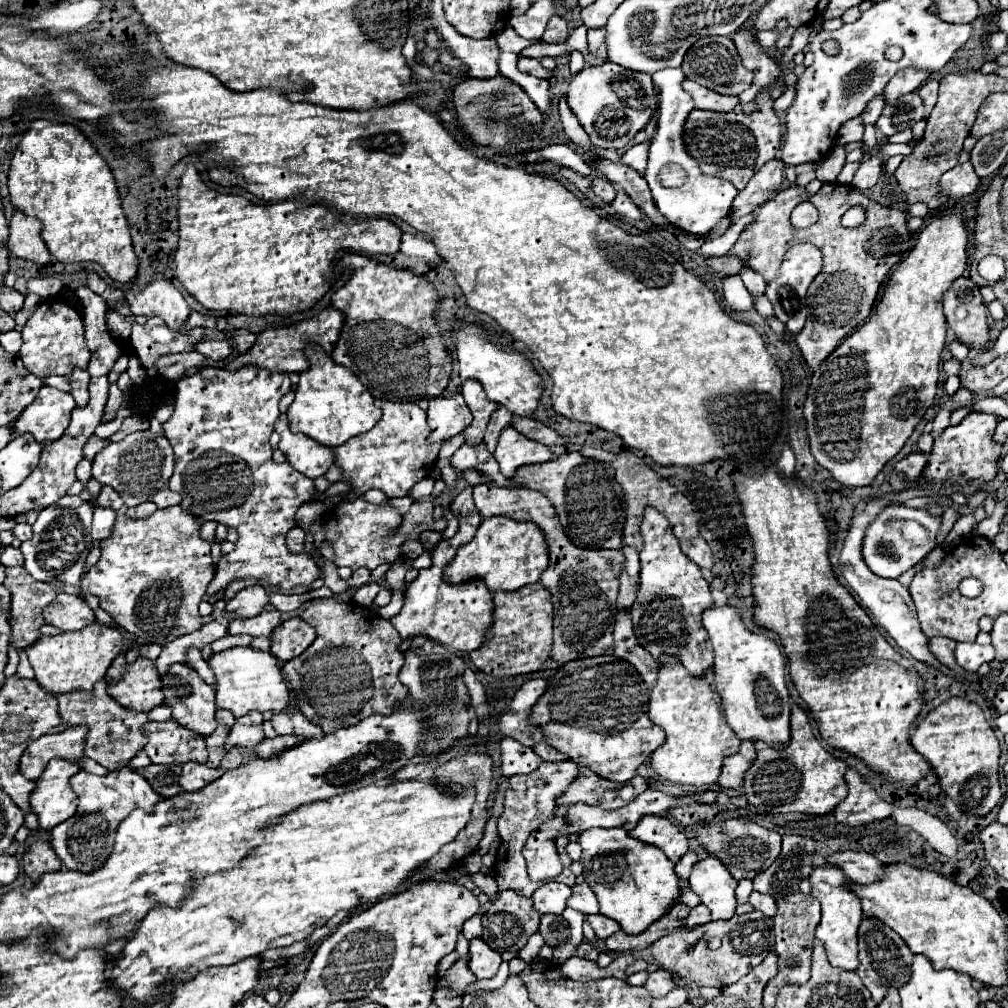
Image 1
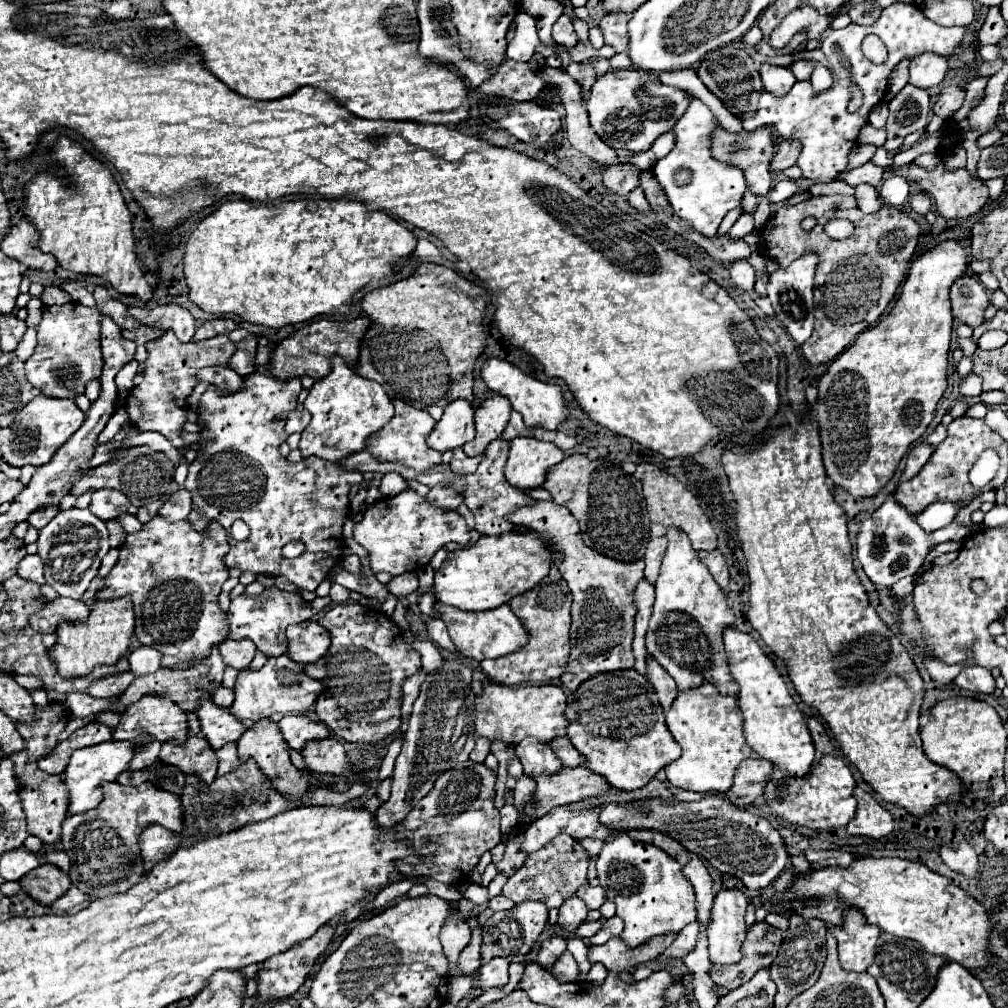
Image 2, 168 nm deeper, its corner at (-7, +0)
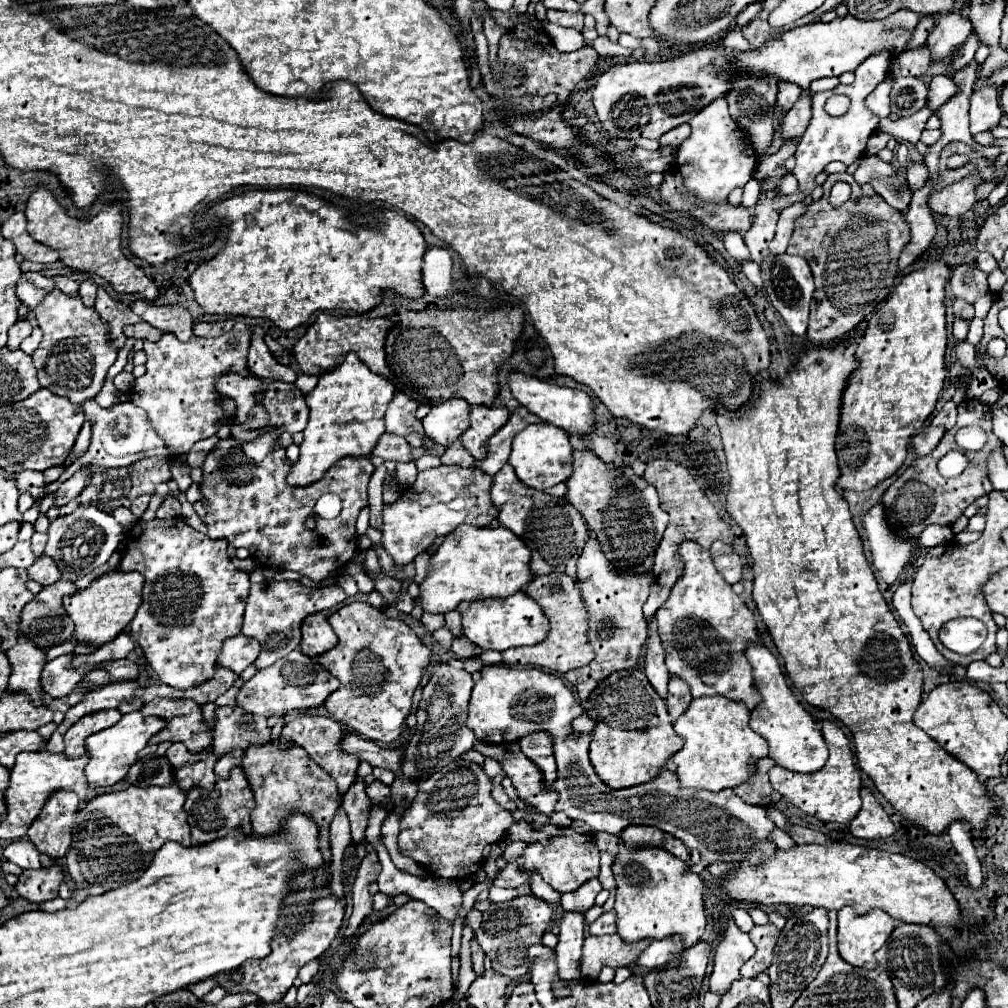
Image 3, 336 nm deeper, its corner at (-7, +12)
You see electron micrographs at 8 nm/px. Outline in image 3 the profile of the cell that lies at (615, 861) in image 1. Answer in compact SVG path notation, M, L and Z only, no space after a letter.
M620 842L618 856L614 860L616 876L616 926L624 942L640 942L644 938L664 940L668 936L682 936L688 948L694 946L706 928L706 914L702 906L702 880L698 874L686 870L686 862L672 858L662 848L628 850Z

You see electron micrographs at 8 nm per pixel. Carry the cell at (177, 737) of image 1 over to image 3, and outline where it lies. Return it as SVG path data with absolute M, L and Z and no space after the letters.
M172 744L166 752L166 758L174 770L174 784L178 784L180 790L192 790L194 786L202 786L206 790L214 788L216 774L214 774L214 762L218 760L216 754L210 750L202 754L190 754L186 746Z

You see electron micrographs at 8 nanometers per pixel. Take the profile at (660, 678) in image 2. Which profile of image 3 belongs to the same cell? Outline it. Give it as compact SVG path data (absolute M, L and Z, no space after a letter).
M676 676L670 678L666 706L668 706L672 722L676 722L676 718L686 712L686 706L690 706L690 702L692 702L692 694L690 694L690 688L686 686L686 682Z

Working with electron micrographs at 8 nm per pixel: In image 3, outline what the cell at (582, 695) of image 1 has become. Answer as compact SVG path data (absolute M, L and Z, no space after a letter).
M624 670L608 676L592 692L596 706L588 714L596 720L590 742L590 762L600 780L612 790L638 786L658 776L666 760L682 748L682 738L674 732L664 700L654 694L644 672Z

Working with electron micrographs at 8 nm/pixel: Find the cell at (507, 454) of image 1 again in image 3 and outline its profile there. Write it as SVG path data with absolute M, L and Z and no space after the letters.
M544 422L530 424L514 436L512 454L508 462L514 468L516 476L530 488L546 490L550 486L566 482L566 478L570 478L572 474L572 446L570 446L568 434L562 428L556 428L552 424L544 424Z

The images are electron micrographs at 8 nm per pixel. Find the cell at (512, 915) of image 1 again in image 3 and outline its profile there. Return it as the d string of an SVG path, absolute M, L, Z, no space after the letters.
M520 896L510 902L492 904L484 912L484 922L476 930L476 940L490 958L494 970L506 974L510 980L516 980L530 972L530 964L534 958L546 960L555 957L555 950L542 946L542 934L546 932L550 920L552 920L552 906L548 902L536 896Z

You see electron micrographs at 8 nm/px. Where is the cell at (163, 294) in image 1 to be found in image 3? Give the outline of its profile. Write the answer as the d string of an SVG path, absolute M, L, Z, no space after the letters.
M136 300L132 304L132 310L154 328L174 334L180 342L186 342L192 338L194 322L190 312L182 306L156 306L146 300Z

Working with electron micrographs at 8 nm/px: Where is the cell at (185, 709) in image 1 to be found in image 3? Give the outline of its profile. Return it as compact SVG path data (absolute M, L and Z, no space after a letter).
M222 706L216 710L216 716L218 716L218 720L214 724L214 746L212 746L212 752L216 756L228 754L230 750L236 750L236 748L246 750L246 746L252 746L252 744L262 746L264 742L270 742L270 728L268 728L264 716L246 714L238 706Z

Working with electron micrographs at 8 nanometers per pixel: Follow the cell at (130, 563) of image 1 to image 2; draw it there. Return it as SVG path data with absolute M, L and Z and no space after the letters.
M154 516L140 532L126 536L114 568L104 576L104 586L96 592L96 600L118 600L130 596L136 612L136 636L140 644L160 650L162 666L190 666L192 662L206 658L210 648L220 644L228 634L226 612L218 606L218 594L228 578L228 568L224 564L226 552L226 530L218 526L218 522L210 522L204 532L198 532L188 520L170 522L166 516Z

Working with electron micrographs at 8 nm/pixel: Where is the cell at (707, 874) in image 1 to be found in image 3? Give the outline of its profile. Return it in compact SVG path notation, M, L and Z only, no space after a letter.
M734 920L724 924L724 932L716 938L714 946L714 972L710 976L710 990L716 994L726 994L732 982L740 980L740 968L746 960L754 956L756 946L750 936L744 934Z

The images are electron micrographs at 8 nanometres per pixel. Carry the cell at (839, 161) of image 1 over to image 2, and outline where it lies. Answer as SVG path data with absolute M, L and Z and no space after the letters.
M858 144L858 146L854 146L854 150L850 150L850 162L848 162L848 166L846 166L844 172L850 172L852 168L866 164L872 158L874 150L876 150L876 146L870 146L870 144Z

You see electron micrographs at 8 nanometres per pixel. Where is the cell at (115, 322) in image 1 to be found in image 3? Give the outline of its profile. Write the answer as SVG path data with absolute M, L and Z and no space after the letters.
M138 322L138 324L132 324L132 326L126 326L124 328L124 334L128 338L142 338L142 340L150 340L150 342L158 342L160 336L162 336L162 330L146 324L146 322Z

